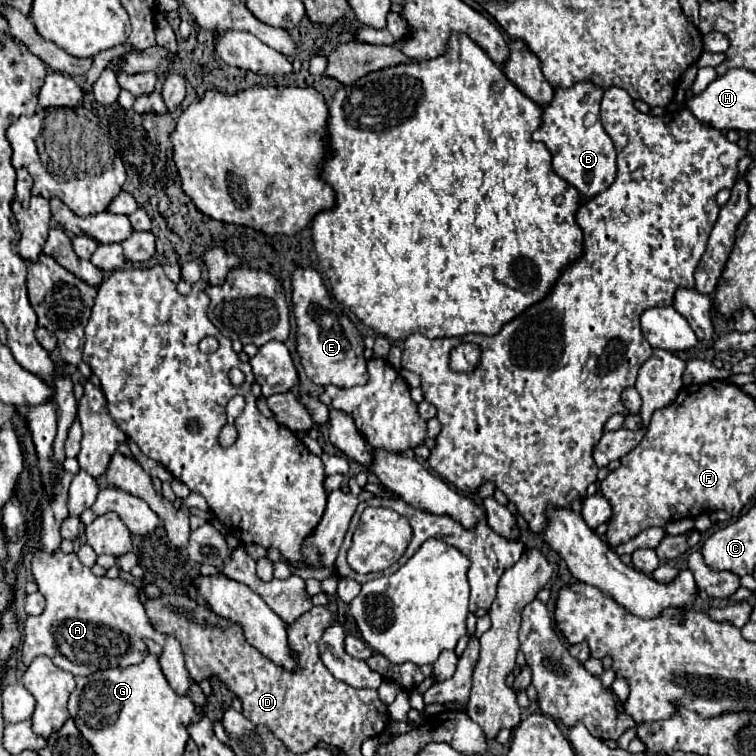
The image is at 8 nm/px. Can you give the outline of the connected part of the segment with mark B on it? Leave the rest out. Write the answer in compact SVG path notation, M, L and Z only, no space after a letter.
M587 81L577 83L571 89L555 89L551 105L543 109L543 125L539 131L535 131L535 139L543 141L553 153L555 173L563 177L569 185L577 187L577 191L587 199L609 189L617 177L617 151L611 137L605 133L601 121L597 121L593 127L583 125L587 113L599 113L601 97L603 89Z

